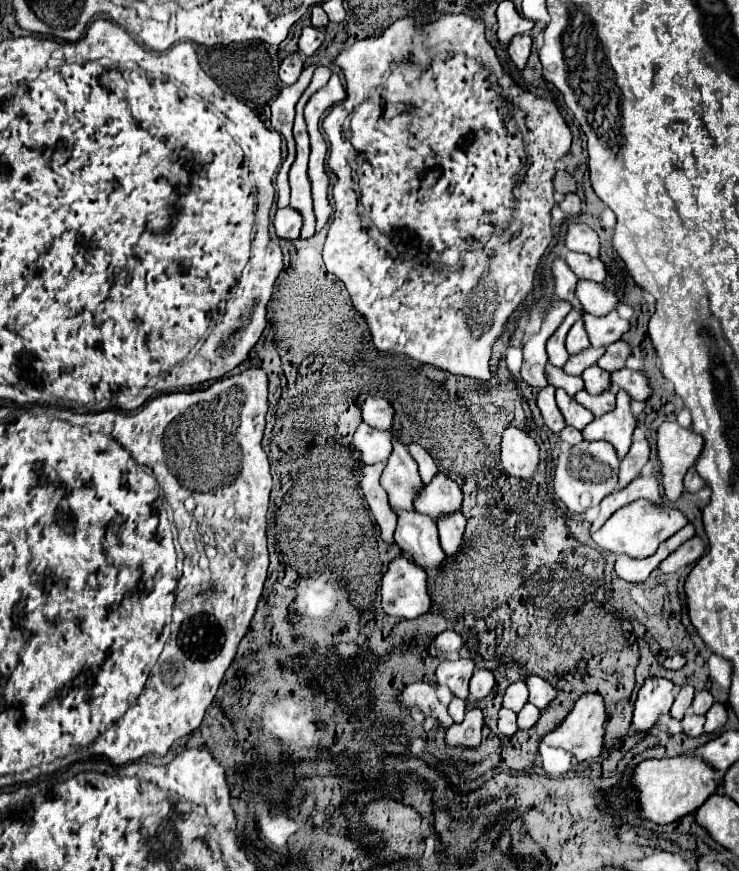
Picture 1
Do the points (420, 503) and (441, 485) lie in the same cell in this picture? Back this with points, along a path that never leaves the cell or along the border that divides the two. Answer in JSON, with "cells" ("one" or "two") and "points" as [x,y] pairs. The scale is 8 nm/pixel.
{"cells":"one","points":[[432,494]]}

